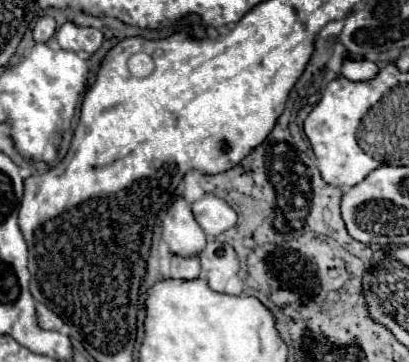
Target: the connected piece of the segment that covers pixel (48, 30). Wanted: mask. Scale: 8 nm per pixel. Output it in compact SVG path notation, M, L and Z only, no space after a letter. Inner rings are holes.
M41 16L35 24L35 30L33 30L33 38L35 42L49 42L49 38L55 34L55 20L53 16Z

